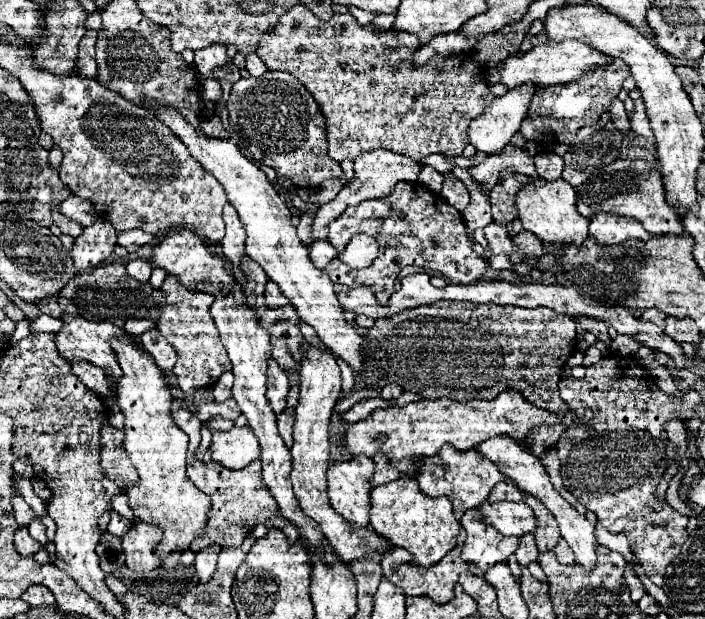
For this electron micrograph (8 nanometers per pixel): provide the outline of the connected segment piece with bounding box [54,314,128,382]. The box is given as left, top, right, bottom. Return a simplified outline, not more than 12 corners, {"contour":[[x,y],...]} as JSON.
{"contour":[[62,314],[54,336],[60,356],[86,360],[118,382],[108,338],[128,338],[108,322]]}

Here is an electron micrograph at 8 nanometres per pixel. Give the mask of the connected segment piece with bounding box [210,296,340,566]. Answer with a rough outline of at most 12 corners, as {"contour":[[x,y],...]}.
{"contour":[[246,302],[210,306],[232,396],[260,442],[262,480],[322,562],[340,562],[298,506],[292,456],[266,400],[270,336]]}

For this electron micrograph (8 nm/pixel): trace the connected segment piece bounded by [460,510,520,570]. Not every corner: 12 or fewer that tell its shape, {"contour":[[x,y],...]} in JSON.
{"contour":[[480,510],[460,518],[462,560],[482,570],[506,562],[520,538],[484,524]]}

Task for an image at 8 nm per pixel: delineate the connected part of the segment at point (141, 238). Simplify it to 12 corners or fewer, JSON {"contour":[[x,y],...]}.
{"contour":[[144,230],[118,234],[118,244],[128,252],[136,252],[144,244],[156,240]]}

